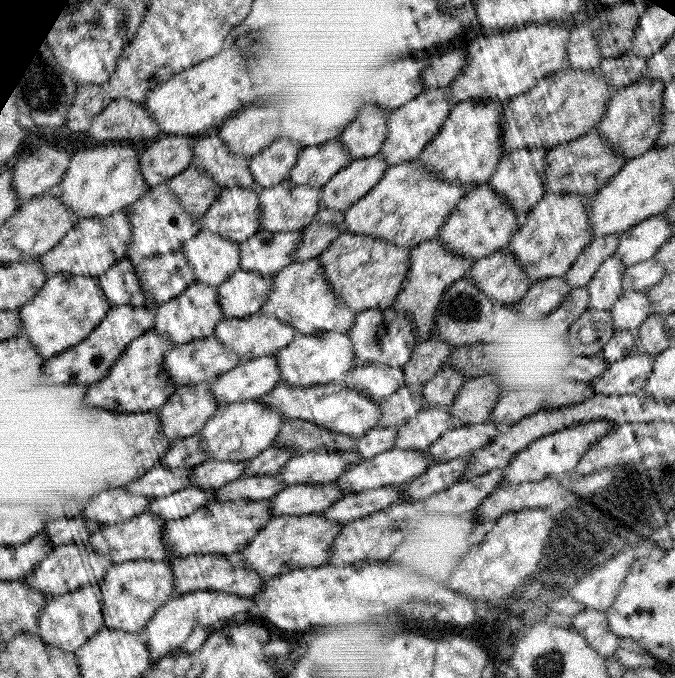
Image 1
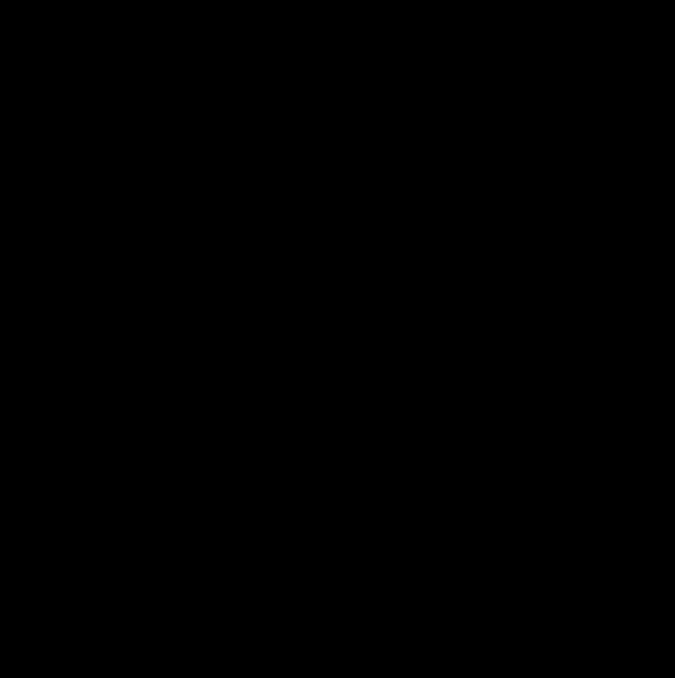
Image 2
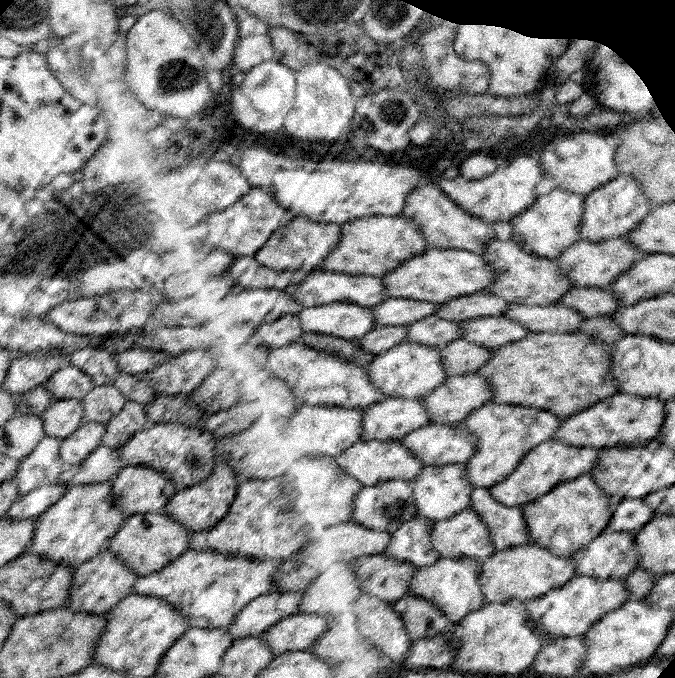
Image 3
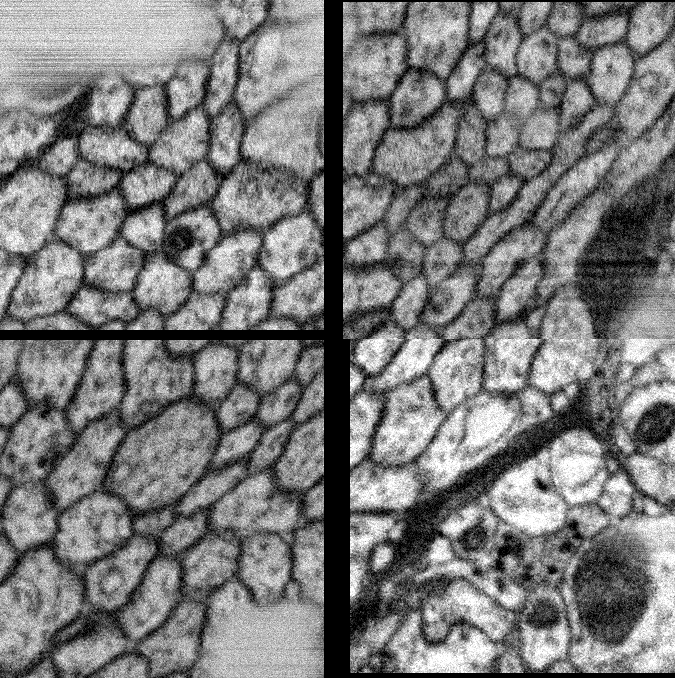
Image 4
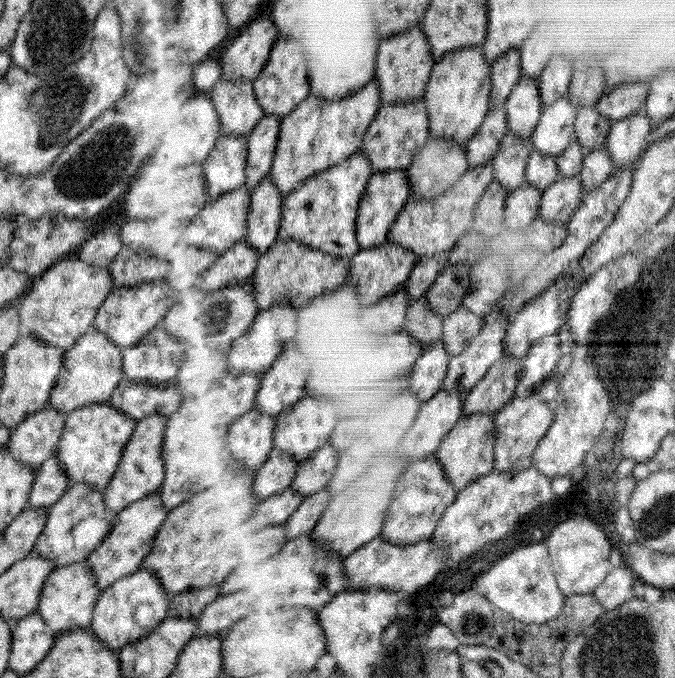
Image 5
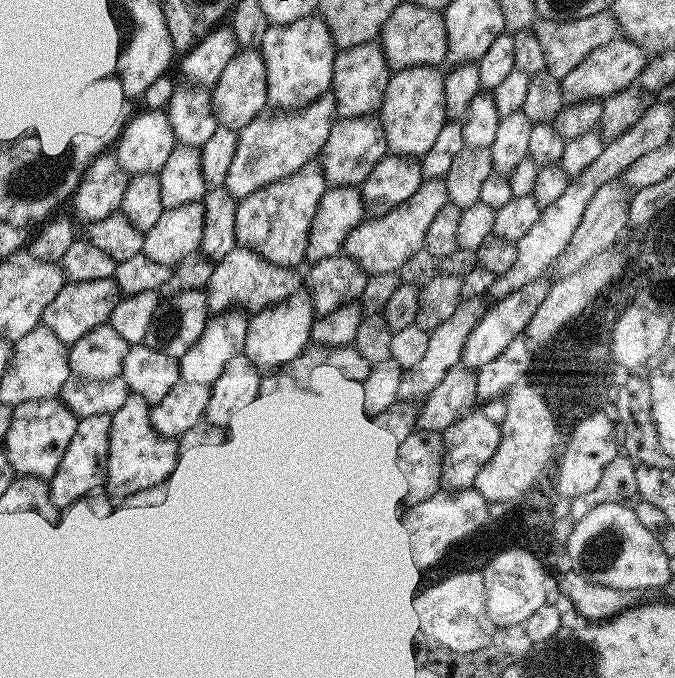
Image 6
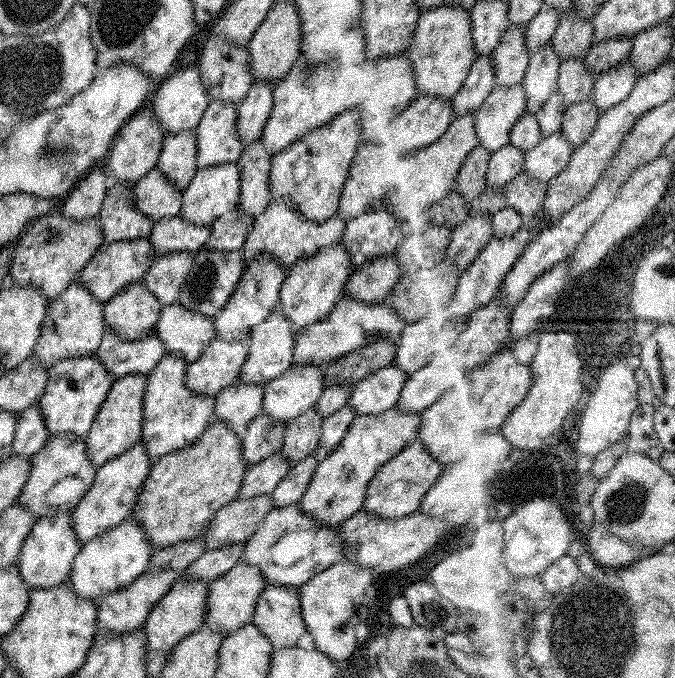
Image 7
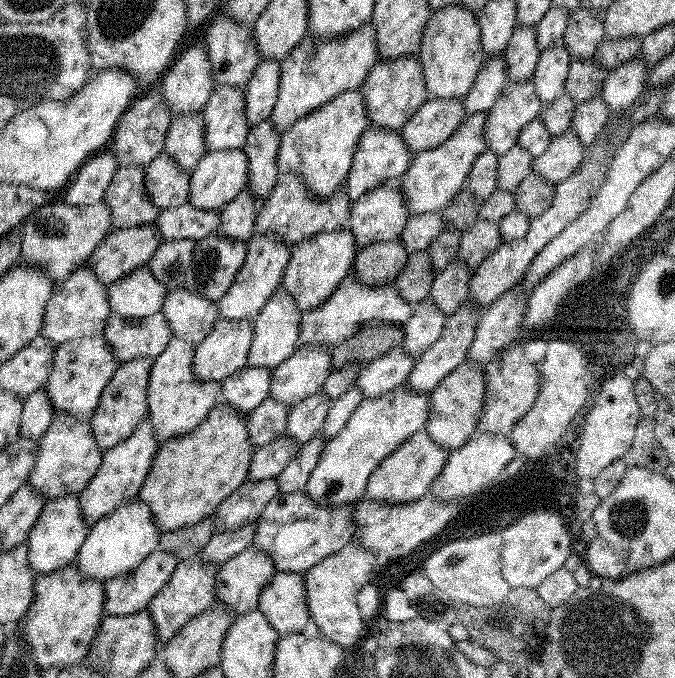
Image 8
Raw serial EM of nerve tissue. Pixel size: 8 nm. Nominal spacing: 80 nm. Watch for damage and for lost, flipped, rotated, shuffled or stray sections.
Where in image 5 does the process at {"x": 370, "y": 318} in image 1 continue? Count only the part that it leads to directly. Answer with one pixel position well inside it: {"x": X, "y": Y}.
{"x": 377, "y": 273}

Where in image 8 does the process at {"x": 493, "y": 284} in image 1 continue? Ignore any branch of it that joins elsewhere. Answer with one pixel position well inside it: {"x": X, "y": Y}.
{"x": 437, "y": 120}

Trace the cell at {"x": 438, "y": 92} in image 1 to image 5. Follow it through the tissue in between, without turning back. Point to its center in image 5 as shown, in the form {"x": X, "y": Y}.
{"x": 285, "y": 83}

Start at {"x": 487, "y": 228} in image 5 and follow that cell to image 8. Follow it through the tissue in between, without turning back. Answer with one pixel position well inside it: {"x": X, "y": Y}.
{"x": 483, "y": 181}

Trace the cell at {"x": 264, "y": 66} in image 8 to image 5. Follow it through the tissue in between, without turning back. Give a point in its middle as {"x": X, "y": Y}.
{"x": 262, "y": 141}

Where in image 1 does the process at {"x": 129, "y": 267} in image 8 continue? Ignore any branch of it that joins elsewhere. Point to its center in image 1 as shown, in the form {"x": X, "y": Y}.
{"x": 161, "y": 226}

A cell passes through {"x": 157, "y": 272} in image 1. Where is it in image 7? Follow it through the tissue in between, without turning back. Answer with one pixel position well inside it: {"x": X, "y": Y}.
{"x": 132, "y": 315}

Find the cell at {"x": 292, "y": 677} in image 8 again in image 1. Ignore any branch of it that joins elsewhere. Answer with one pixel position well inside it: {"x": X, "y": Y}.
{"x": 114, "y": 657}

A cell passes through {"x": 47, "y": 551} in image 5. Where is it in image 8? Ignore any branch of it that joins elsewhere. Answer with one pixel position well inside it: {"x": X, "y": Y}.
{"x": 69, "y": 444}

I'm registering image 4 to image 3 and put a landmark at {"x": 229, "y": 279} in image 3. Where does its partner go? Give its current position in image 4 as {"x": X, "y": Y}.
{"x": 472, "y": 315}

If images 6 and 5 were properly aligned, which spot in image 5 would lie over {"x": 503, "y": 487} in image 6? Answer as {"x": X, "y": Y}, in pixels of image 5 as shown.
{"x": 563, "y": 460}

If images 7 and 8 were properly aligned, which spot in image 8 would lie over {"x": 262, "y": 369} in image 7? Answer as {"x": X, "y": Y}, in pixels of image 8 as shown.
{"x": 260, "y": 360}

